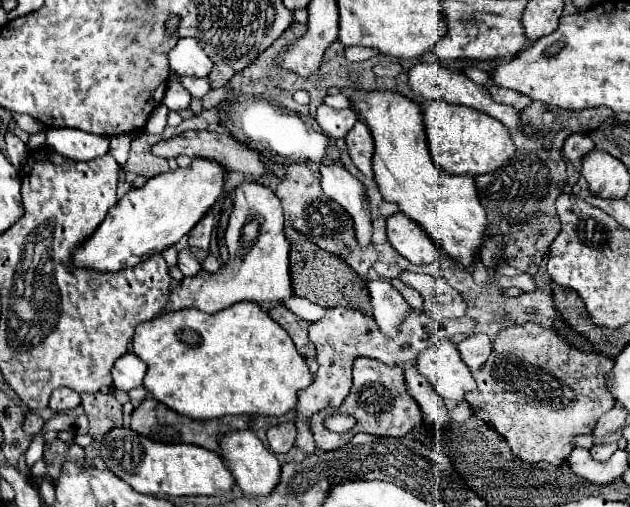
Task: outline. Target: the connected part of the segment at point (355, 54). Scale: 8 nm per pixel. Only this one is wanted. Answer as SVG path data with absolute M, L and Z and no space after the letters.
M352 46L352 48L346 48L344 56L350 60L350 62L360 62L360 60L366 60L366 58L372 58L372 50L360 50L360 46Z

